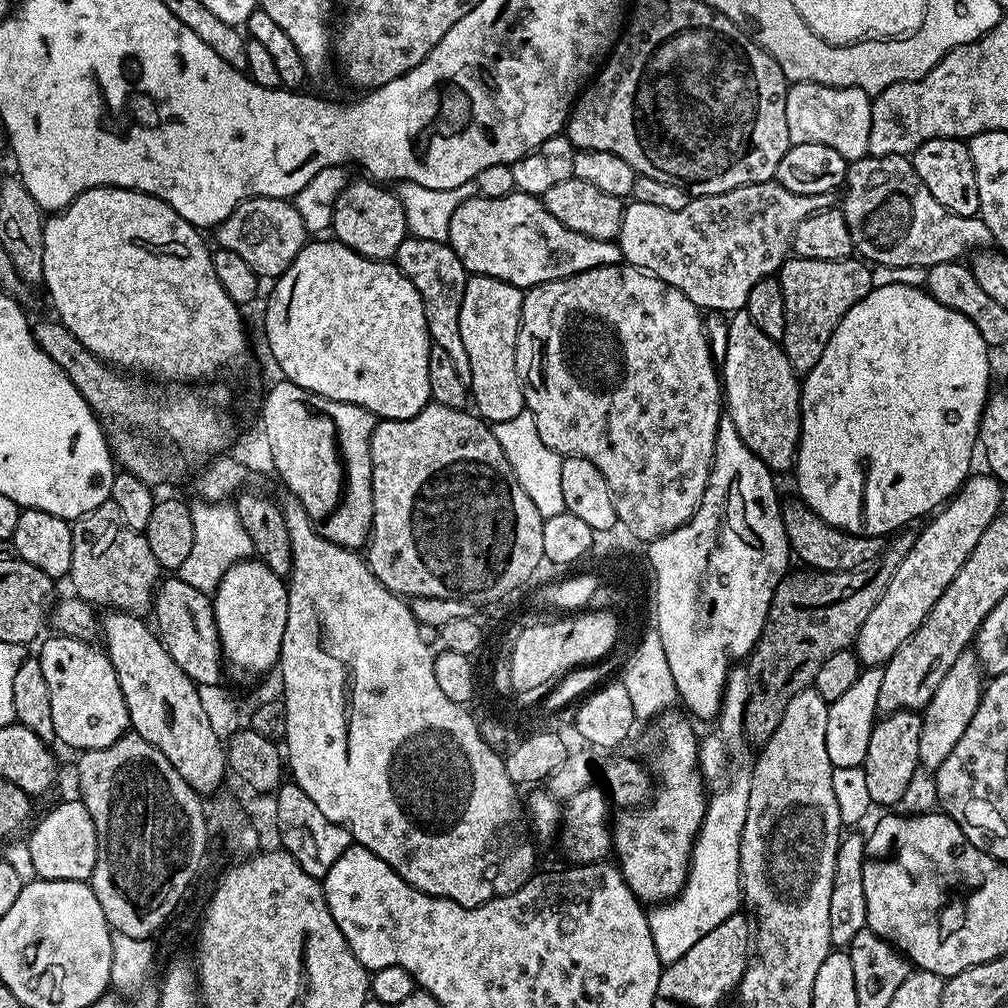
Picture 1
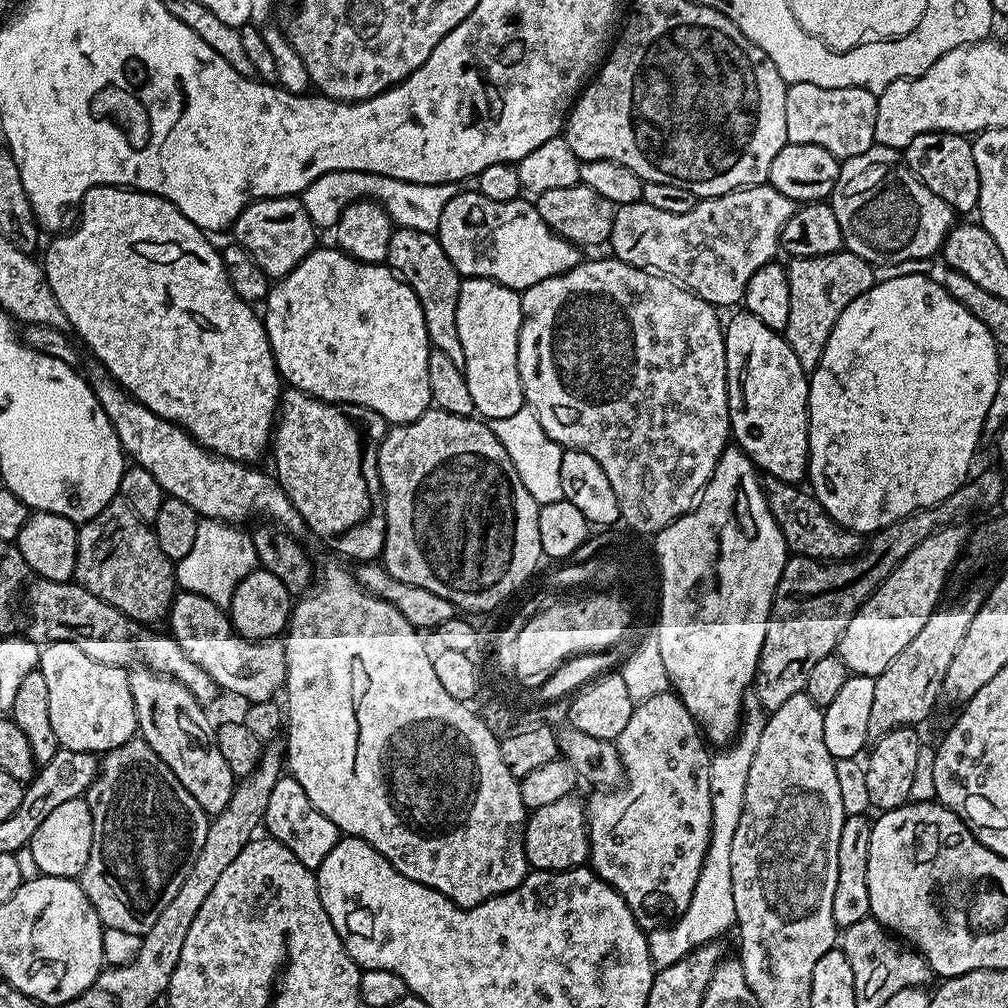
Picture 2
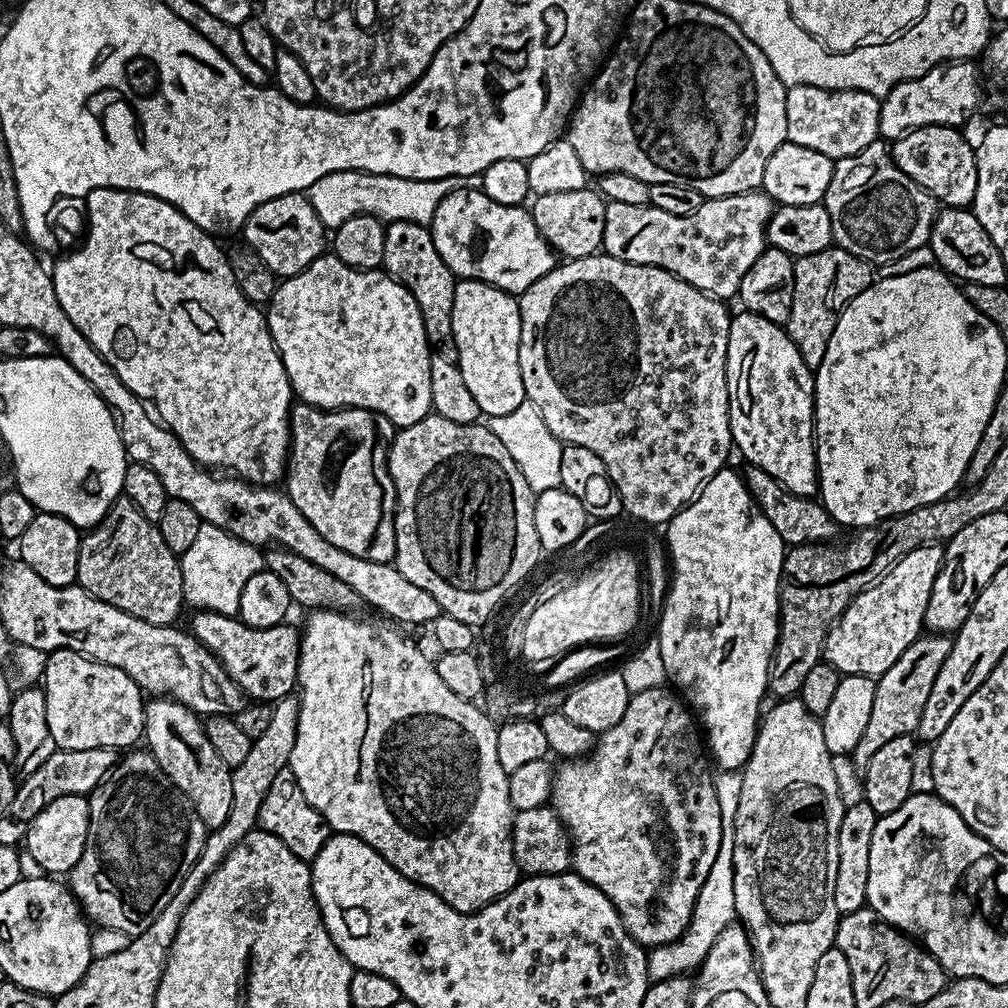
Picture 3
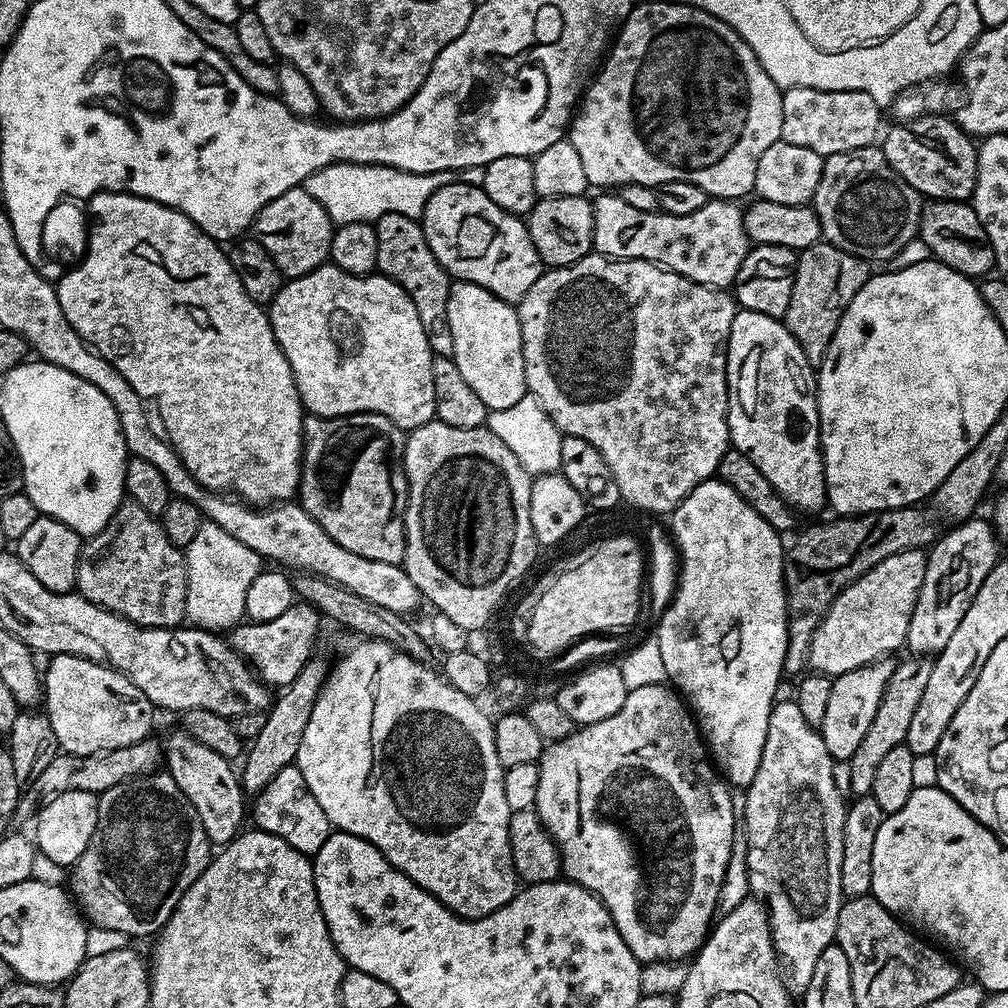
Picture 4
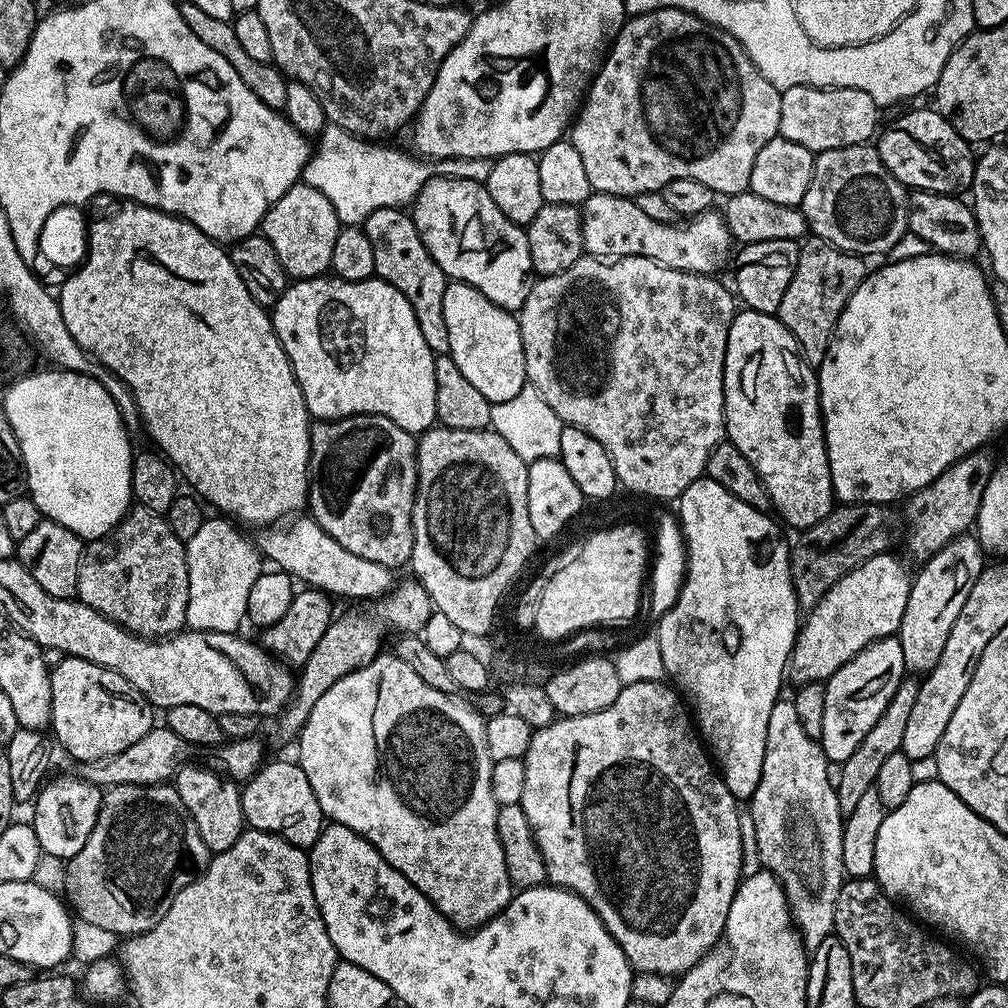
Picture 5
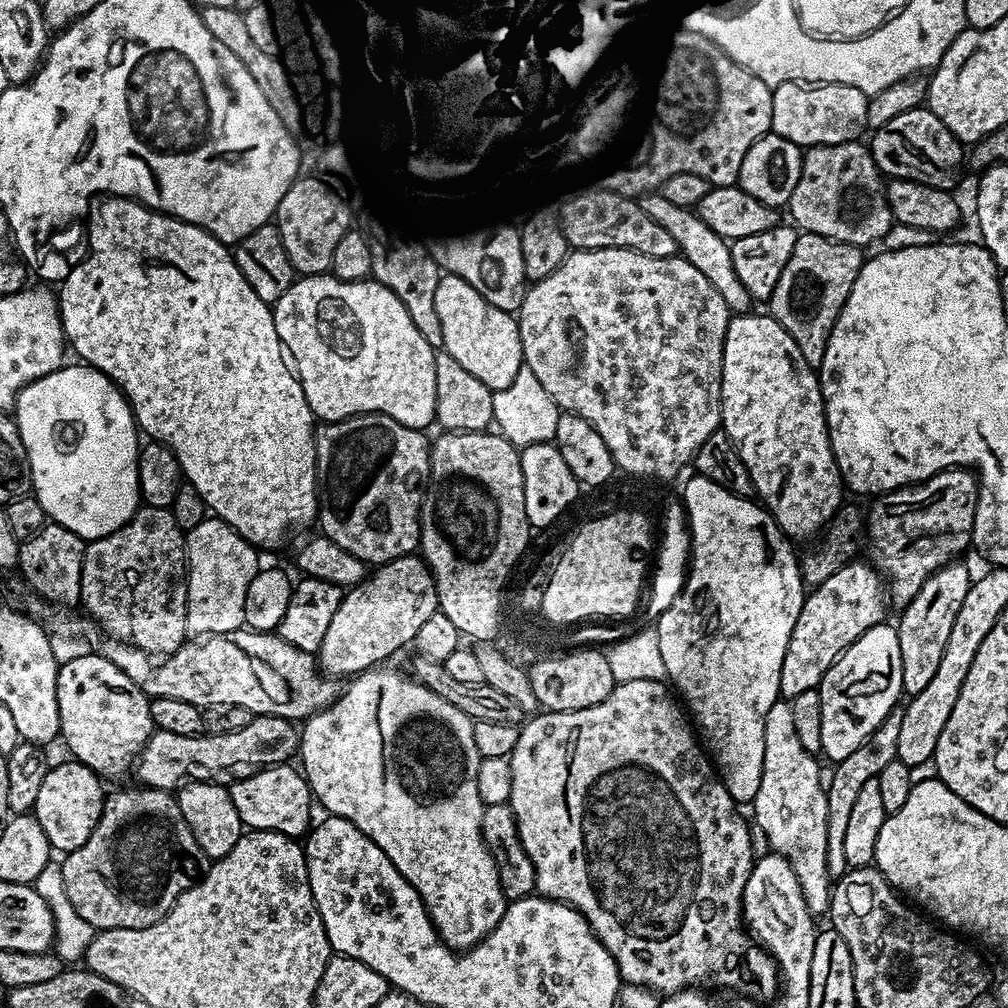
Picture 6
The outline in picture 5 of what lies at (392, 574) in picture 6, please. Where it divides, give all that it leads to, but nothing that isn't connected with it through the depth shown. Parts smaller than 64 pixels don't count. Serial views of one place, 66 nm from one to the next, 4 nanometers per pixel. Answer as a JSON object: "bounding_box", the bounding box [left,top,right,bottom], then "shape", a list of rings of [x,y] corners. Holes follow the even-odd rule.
{"bounding_box":[275,578,434,741],"shape":[[[407,578],[395,585],[392,591],[379,597],[371,605],[372,620],[359,616],[356,612],[348,612],[345,616],[337,615],[332,625],[322,634],[318,646],[306,658],[306,662],[299,669],[298,679],[294,684],[294,695],[288,702],[288,707],[275,717],[276,732],[284,740],[295,741],[304,729],[306,718],[310,710],[314,710],[314,702],[334,686],[346,674],[350,674],[356,668],[366,666],[374,657],[381,655],[380,639],[384,636],[384,627],[397,628],[400,634],[416,634],[423,629],[424,624],[432,617],[434,611],[430,594],[421,586],[415,578]]]}

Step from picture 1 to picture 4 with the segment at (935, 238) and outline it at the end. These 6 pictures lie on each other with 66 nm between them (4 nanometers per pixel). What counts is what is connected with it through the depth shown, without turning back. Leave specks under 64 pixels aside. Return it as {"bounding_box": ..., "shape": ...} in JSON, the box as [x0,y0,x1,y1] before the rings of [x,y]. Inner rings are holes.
{"bounding_box":[810,146,922,262],"shape":[[[869,146],[824,157],[822,178],[810,207],[818,214],[820,235],[835,248],[869,262],[887,262],[920,231],[922,197],[886,162],[883,147]]]}

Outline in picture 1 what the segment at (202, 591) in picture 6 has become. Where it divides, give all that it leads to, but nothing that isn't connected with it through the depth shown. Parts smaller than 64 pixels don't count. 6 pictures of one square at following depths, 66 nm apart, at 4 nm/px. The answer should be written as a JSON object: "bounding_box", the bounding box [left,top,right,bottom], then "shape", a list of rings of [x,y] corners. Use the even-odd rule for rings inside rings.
{"bounding_box":[178,499,253,594],"shape":[[[197,499],[195,503],[191,505],[194,518],[194,546],[186,557],[186,562],[182,562],[178,569],[178,575],[182,582],[186,582],[186,586],[194,586],[194,590],[212,594],[222,582],[226,570],[253,555],[252,543],[242,522],[238,522],[238,514],[231,503],[201,499]]]}

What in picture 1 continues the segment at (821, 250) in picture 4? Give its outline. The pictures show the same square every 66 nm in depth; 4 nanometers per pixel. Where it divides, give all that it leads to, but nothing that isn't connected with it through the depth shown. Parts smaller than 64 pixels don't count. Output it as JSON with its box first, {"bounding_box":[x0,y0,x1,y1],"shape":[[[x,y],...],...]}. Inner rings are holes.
{"bounding_box":[779,256,872,374],"shape":[[[801,256],[789,258],[779,270],[782,298],[786,306],[786,334],[782,347],[792,369],[806,374],[818,366],[826,342],[834,334],[838,322],[872,288],[872,268],[863,259],[807,260]]]}

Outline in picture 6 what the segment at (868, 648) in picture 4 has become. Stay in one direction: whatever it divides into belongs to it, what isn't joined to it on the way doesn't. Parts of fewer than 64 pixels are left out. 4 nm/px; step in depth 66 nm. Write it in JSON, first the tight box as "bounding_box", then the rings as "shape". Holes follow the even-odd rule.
{"bounding_box":[780,558,886,701],"shape":[[[857,558],[851,564],[844,564],[842,570],[834,570],[826,582],[815,585],[805,595],[804,605],[798,614],[798,622],[794,622],[794,630],[790,634],[790,642],[786,646],[786,658],[782,658],[782,674],[780,675],[780,696],[787,701],[793,700],[805,690],[819,688],[826,670],[834,666],[834,662],[852,645],[866,630],[881,623],[884,616],[884,600],[886,604],[886,584],[879,572],[871,563]]]}

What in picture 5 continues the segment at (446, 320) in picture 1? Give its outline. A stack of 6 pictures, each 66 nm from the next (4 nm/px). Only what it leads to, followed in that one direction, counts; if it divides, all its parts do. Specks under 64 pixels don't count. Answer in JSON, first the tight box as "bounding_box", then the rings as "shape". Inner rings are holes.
{"bounding_box":[362,208,450,354],"shape":[[[404,208],[374,210],[374,214],[365,218],[362,227],[366,238],[370,238],[370,247],[374,249],[376,276],[394,286],[394,290],[398,290],[404,295],[406,302],[414,306],[414,314],[418,318],[418,330],[422,330],[422,338],[426,338],[426,346],[430,346],[433,354],[447,354],[450,350],[450,334],[446,334],[446,318],[442,318],[442,298],[446,294],[446,286],[450,280],[426,250],[411,215]]]}

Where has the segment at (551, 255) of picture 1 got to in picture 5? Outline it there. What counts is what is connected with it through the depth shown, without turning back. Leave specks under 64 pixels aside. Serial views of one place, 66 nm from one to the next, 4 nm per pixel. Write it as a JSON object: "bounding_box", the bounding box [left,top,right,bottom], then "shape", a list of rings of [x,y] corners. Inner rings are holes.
{"bounding_box":[410,175,534,313],"shape":[[[436,175],[412,201],[410,215],[445,276],[474,286],[507,312],[519,313],[534,283],[528,234],[494,206],[494,198],[481,181]]]}

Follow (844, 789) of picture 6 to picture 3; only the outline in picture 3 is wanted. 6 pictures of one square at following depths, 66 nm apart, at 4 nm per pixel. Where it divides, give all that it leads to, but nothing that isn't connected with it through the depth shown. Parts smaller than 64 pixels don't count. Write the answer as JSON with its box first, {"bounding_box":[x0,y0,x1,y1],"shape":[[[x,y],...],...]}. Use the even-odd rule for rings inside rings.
{"bounding_box":[850,634,951,770],"shape":[[[922,634],[910,646],[906,646],[906,650],[902,650],[902,658],[898,658],[898,662],[890,666],[890,670],[878,677],[874,690],[874,706],[870,706],[866,730],[862,730],[862,738],[858,738],[858,746],[850,754],[860,770],[867,767],[874,754],[882,746],[886,746],[886,742],[915,733],[930,690],[934,686],[934,678],[938,678],[938,670],[942,670],[942,662],[946,662],[946,654],[950,654],[951,649],[951,635]]]}

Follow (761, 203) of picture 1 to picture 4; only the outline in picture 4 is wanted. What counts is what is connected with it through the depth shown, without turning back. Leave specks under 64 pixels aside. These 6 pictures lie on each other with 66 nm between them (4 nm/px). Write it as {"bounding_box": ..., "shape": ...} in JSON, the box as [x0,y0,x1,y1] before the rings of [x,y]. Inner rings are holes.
{"bounding_box":[592,194,750,290],"shape":[[[600,194],[592,200],[594,214],[593,249],[609,260],[648,260],[652,264],[661,264],[671,272],[682,274],[708,288],[728,290],[735,285],[736,275],[746,258],[750,247],[746,212],[734,200],[709,199],[702,210],[694,210],[694,214],[675,216],[669,212],[638,210],[635,206],[622,202],[619,194]]]}

